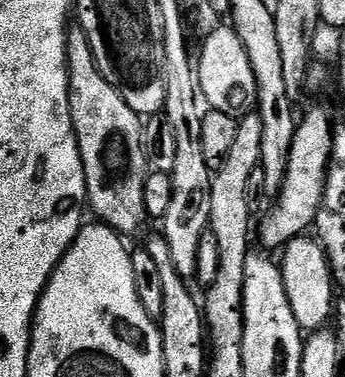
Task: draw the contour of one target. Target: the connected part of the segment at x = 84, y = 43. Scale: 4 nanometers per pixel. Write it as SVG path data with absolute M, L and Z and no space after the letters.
M70 30L68 53L69 97L89 186L88 206L100 222L130 237L150 218L145 206L145 186L151 174L151 139L145 136L146 120L127 105L117 87L101 72L85 31Z

